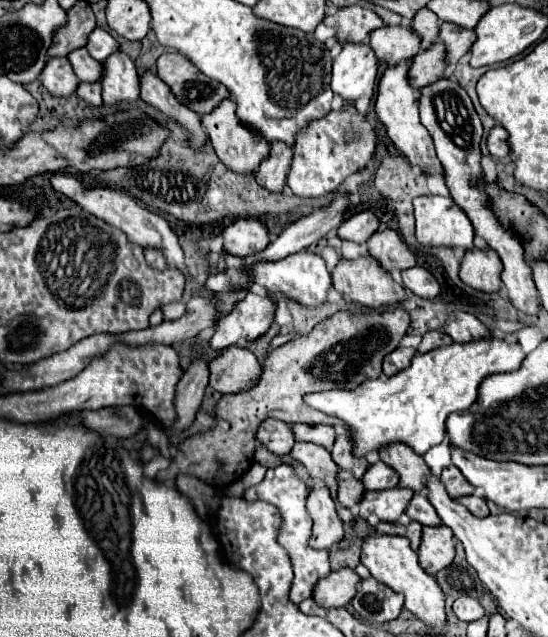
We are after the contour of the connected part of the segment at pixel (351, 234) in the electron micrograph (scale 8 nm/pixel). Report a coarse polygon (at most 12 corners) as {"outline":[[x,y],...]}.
{"outline":[[370,211],[346,219],[338,237],[366,243],[378,229],[378,219]]}

